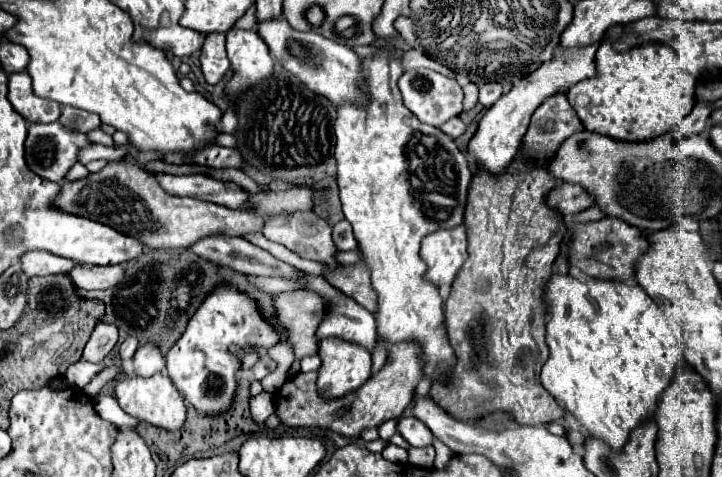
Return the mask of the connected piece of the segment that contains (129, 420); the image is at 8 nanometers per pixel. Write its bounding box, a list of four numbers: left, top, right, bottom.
[94,394,141,427]

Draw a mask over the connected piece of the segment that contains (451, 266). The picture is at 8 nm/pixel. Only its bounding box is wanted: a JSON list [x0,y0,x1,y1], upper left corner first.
[420,227,468,287]

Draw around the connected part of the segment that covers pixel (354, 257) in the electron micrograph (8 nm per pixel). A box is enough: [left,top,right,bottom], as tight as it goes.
[334,249,362,265]

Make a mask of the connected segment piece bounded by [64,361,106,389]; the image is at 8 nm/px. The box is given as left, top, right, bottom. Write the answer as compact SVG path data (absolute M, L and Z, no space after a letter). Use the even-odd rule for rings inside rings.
M76 361L72 363L68 369L66 369L66 381L72 385L72 387L78 387L82 389L84 385L90 383L90 379L106 368L103 362L100 365L94 365L94 363L88 363L88 361Z

